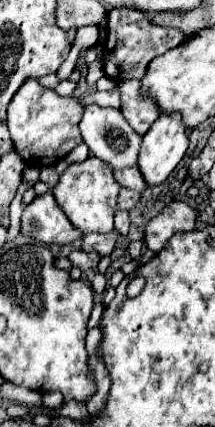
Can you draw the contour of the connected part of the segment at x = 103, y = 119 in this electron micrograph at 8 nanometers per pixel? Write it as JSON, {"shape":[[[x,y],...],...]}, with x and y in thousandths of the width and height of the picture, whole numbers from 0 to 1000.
{"shape":[[[400,246],[391,274],[372,283],[372,307],[391,321],[391,335],[419,344],[419,354],[465,368],[474,377],[493,377],[521,396],[586,396],[586,391],[623,391],[642,377],[642,349],[660,335],[651,311],[633,311],[595,283],[567,274],[567,265],[549,255],[512,255],[512,251],[456,251],[456,246]]]}

